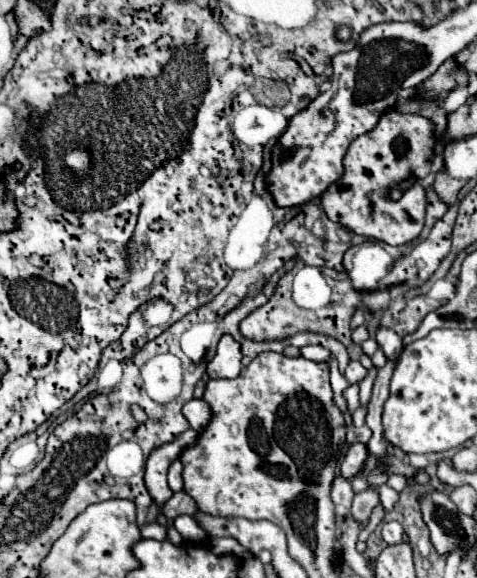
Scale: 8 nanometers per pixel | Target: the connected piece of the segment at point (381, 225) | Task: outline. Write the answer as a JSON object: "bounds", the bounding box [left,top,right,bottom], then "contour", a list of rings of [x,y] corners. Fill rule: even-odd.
{"bounds":[321,111,439,245],"contour":[[[387,111],[379,123],[365,135],[357,137],[343,159],[345,173],[321,195],[321,207],[327,217],[363,235],[387,245],[405,245],[419,237],[425,225],[425,181],[435,173],[439,145],[435,141],[435,125],[417,113]],[[415,179],[401,199],[393,201],[389,191],[403,181]]]}

